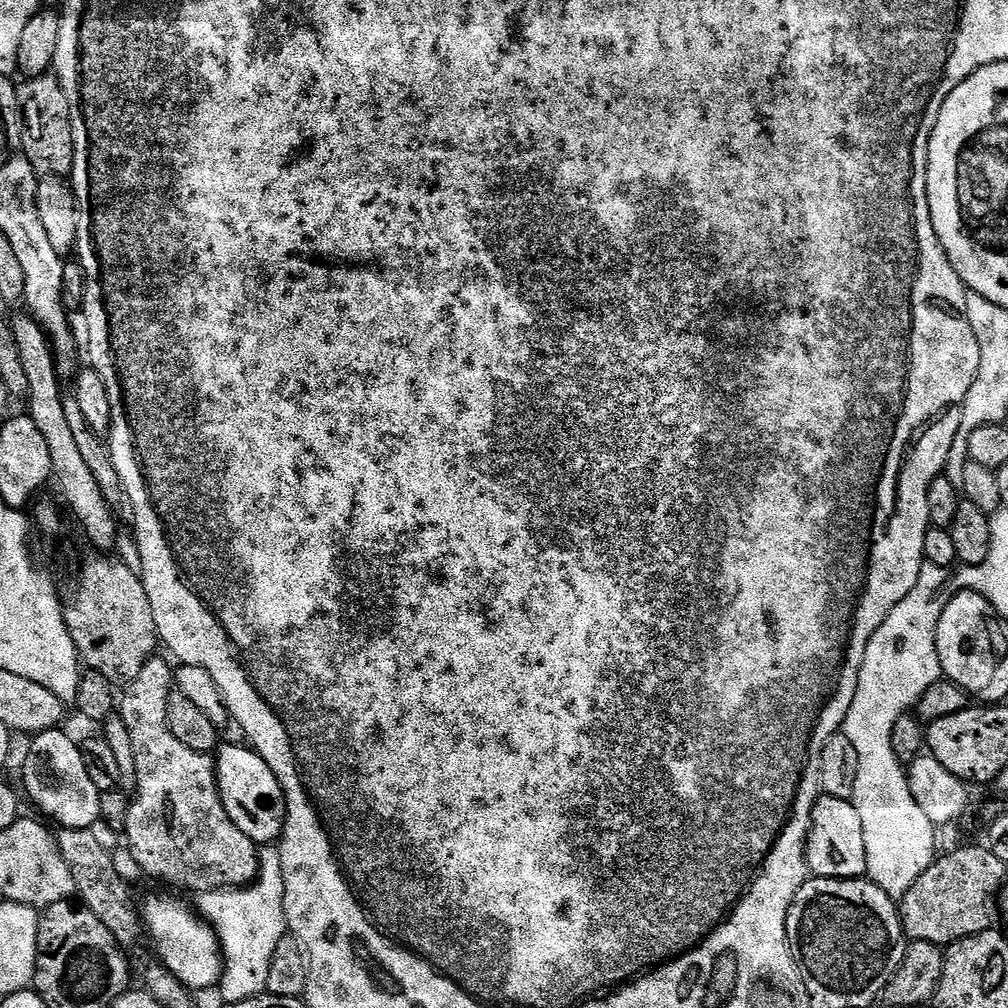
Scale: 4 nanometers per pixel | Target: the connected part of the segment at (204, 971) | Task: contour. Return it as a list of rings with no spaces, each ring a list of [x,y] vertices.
[[[148,896],[142,904],[142,923],[146,929],[147,939],[152,939],[156,947],[159,963],[174,974],[174,978],[185,989],[212,988],[220,983],[220,975],[224,973],[224,954],[220,950],[220,940],[203,919],[195,911],[188,912],[182,901],[172,896]]]

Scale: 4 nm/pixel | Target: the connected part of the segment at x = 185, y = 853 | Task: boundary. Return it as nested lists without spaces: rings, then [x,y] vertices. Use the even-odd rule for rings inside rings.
[[[160,659],[148,660],[146,666],[138,674],[138,678],[132,684],[127,685],[125,692],[128,693],[125,696],[123,693],[118,700],[118,715],[126,722],[126,730],[130,730],[130,742],[134,742],[134,766],[136,767],[136,790],[134,799],[128,806],[126,851],[134,858],[134,862],[138,862],[140,871],[145,877],[161,880],[162,883],[169,884],[172,888],[181,888],[184,892],[199,894],[201,892],[223,892],[226,888],[245,887],[253,883],[260,875],[260,848],[250,838],[246,838],[246,834],[242,834],[242,830],[238,830],[238,826],[234,826],[234,822],[230,822],[230,814],[226,814],[226,806],[222,806],[222,798],[216,785],[216,765],[213,757],[182,746],[182,742],[178,742],[178,738],[174,738],[174,734],[170,734],[170,726],[166,722],[166,702],[169,694],[174,690],[174,668],[173,665],[170,666],[166,661]]]

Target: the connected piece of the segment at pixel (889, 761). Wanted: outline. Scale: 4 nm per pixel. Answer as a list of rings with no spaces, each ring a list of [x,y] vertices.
[[[925,562],[918,574],[918,582],[914,582],[914,590],[888,612],[886,622],[878,626],[874,638],[870,638],[870,646],[866,646],[866,658],[862,658],[862,670],[858,674],[858,690],[854,690],[854,702],[850,702],[850,710],[844,719],[842,731],[858,753],[858,779],[854,781],[852,805],[862,817],[862,834],[866,834],[866,866],[867,879],[873,880],[879,888],[886,890],[893,898],[899,898],[922,878],[922,874],[938,855],[936,849],[937,825],[926,818],[918,802],[914,802],[914,794],[910,794],[910,782],[905,765],[895,756],[891,748],[891,734],[894,724],[905,715],[942,678],[940,663],[938,662],[938,646],[936,645],[936,631],[938,622],[942,618],[942,610],[946,603],[946,596],[940,591],[948,584],[949,569],[934,566]]]

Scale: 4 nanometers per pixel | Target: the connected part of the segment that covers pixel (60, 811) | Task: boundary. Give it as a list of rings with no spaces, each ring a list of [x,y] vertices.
[[[53,730],[51,732],[42,732],[31,737],[32,745],[28,748],[28,757],[24,760],[24,788],[23,791],[26,793],[28,791],[28,796],[49,816],[47,819],[49,821],[57,820],[57,825],[60,828],[87,828],[91,829],[93,827],[92,823],[97,823],[100,820],[100,794],[98,786],[94,786],[94,782],[90,778],[90,773],[87,772],[86,766],[82,763],[82,754],[80,753],[80,744],[77,741],[72,741],[70,737],[64,733],[64,730]]]

